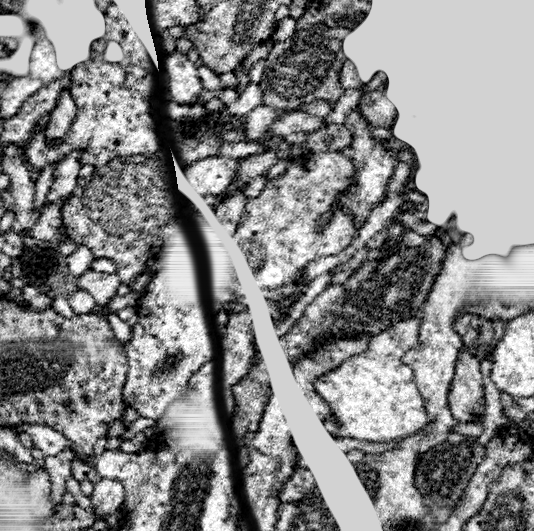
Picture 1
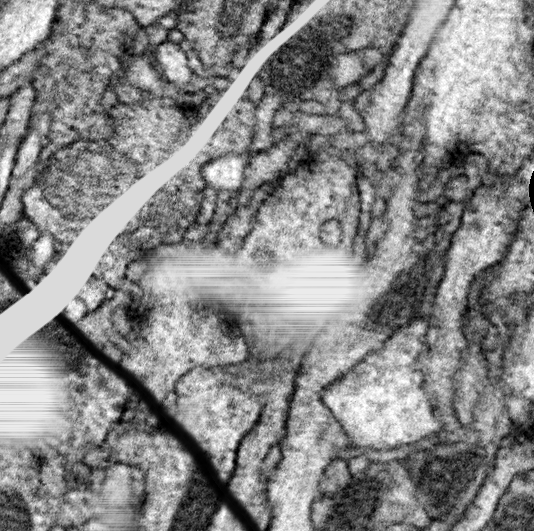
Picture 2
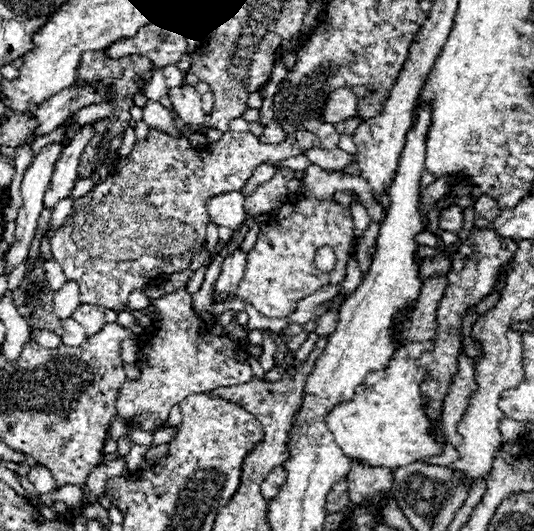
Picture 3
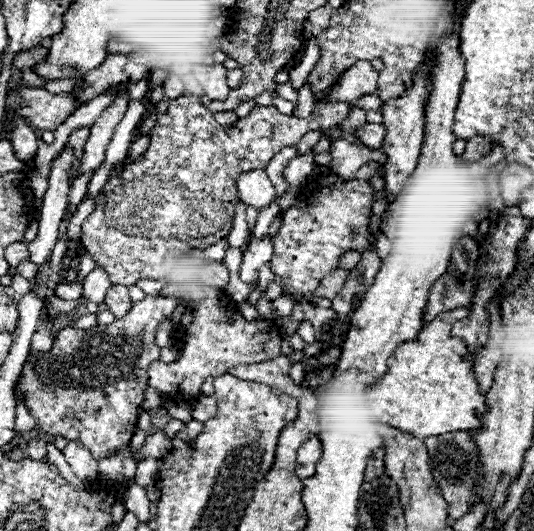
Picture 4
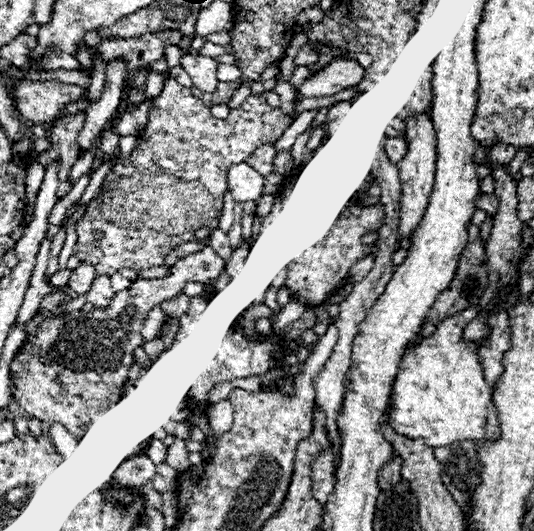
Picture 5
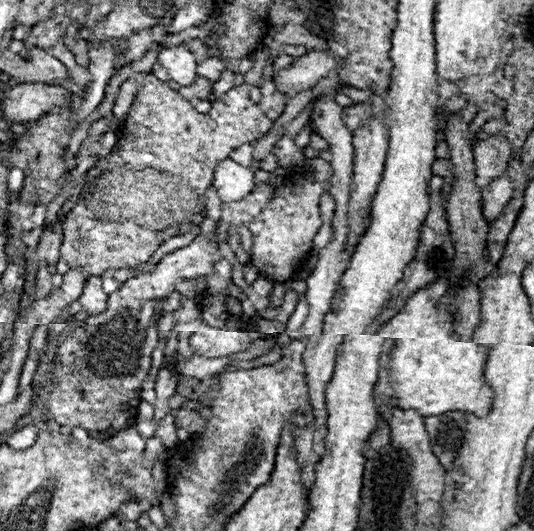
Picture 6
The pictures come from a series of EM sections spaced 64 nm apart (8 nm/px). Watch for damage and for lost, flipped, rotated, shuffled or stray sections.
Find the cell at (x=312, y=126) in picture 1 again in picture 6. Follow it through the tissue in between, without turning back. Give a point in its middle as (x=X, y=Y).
(x=361, y=114)

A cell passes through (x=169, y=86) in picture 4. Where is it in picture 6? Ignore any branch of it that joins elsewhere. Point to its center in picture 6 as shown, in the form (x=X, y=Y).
(x=124, y=100)

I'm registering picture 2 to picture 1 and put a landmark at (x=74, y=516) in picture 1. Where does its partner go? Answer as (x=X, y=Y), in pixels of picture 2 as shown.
(x=86, y=502)

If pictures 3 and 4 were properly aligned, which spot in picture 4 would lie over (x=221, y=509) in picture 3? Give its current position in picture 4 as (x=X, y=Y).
(x=257, y=485)

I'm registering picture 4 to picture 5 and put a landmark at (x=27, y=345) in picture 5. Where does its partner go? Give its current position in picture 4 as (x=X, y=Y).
(x=48, y=363)

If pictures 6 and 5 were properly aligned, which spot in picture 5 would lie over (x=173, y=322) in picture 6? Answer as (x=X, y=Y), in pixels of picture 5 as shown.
(x=183, y=324)

